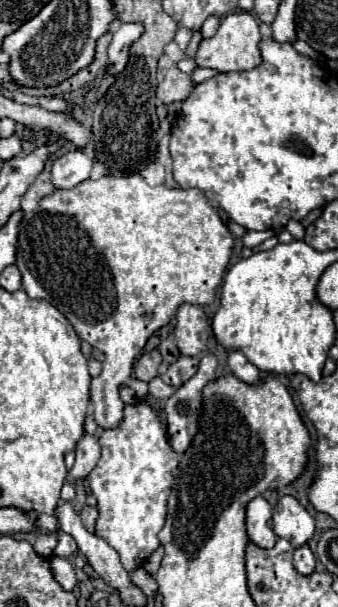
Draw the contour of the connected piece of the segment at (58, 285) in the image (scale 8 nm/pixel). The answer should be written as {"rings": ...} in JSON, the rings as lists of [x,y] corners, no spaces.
{"rings":[[[138,174],[132,176],[106,176],[100,180],[86,180],[86,184],[78,184],[70,190],[56,190],[50,196],[44,196],[40,200],[40,212],[32,214],[26,212],[22,216],[20,222],[20,234],[18,234],[18,252],[16,252],[16,266],[22,272],[22,288],[26,290],[26,294],[30,298],[44,298],[46,302],[50,302],[54,308],[58,308],[76,328],[76,334],[92,344],[94,348],[102,350],[106,354],[106,360],[102,362],[102,374],[98,378],[92,378],[90,384],[90,396],[94,402],[94,420],[96,424],[106,430],[106,428],[118,428],[118,424],[122,422],[122,412],[124,412],[124,402],[120,398],[120,390],[118,386],[123,384],[131,387],[136,396],[144,398],[148,395],[148,383],[136,379],[132,375],[132,364],[134,358],[138,356],[138,352],[142,352],[146,340],[160,330],[164,324],[170,322],[170,318],[176,314],[180,304],[212,304],[216,298],[216,288],[222,282],[222,276],[226,272],[226,266],[230,262],[230,252],[234,246],[234,236],[230,234],[230,230],[224,226],[224,222],[220,220],[220,216],[216,214],[216,210],[208,204],[208,200],[204,198],[204,194],[196,188],[192,190],[180,190],[180,188],[166,188],[166,186],[148,186],[146,180]]]}

